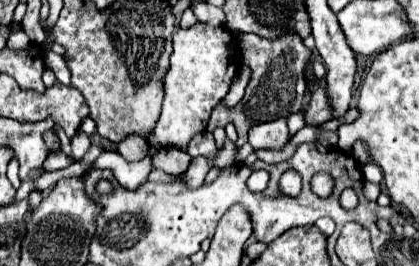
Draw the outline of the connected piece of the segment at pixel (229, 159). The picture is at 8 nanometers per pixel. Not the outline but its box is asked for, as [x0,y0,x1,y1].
[217,138,235,167]

